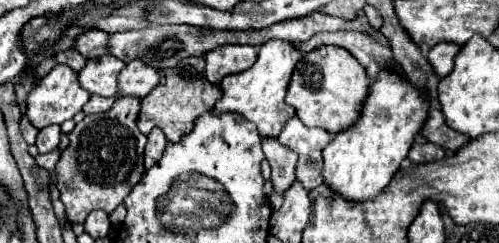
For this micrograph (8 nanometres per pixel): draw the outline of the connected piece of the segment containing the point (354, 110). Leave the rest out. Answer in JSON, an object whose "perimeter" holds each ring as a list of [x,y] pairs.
{"perimeter":[[[319,46],[303,54],[287,86],[285,102],[295,108],[299,120],[307,126],[325,128],[329,134],[349,128],[359,118],[359,104],[367,98],[371,80],[365,68],[341,46]]]}

